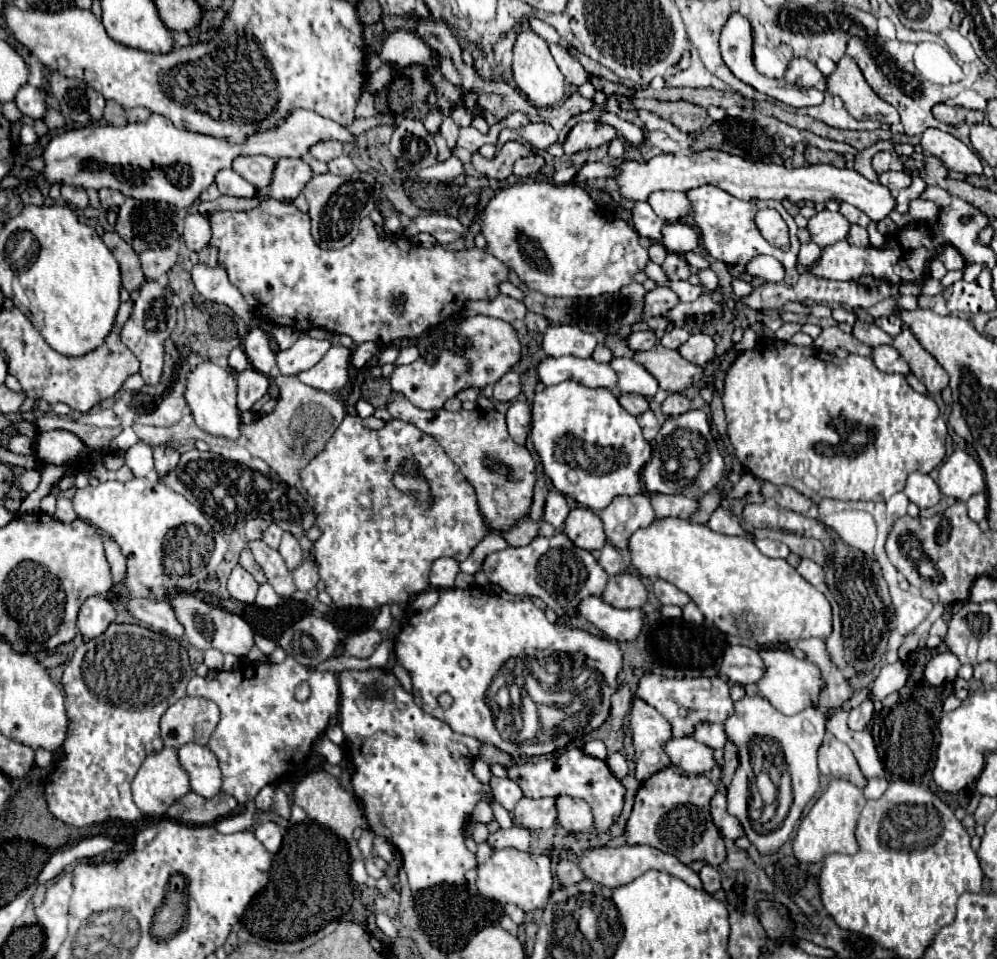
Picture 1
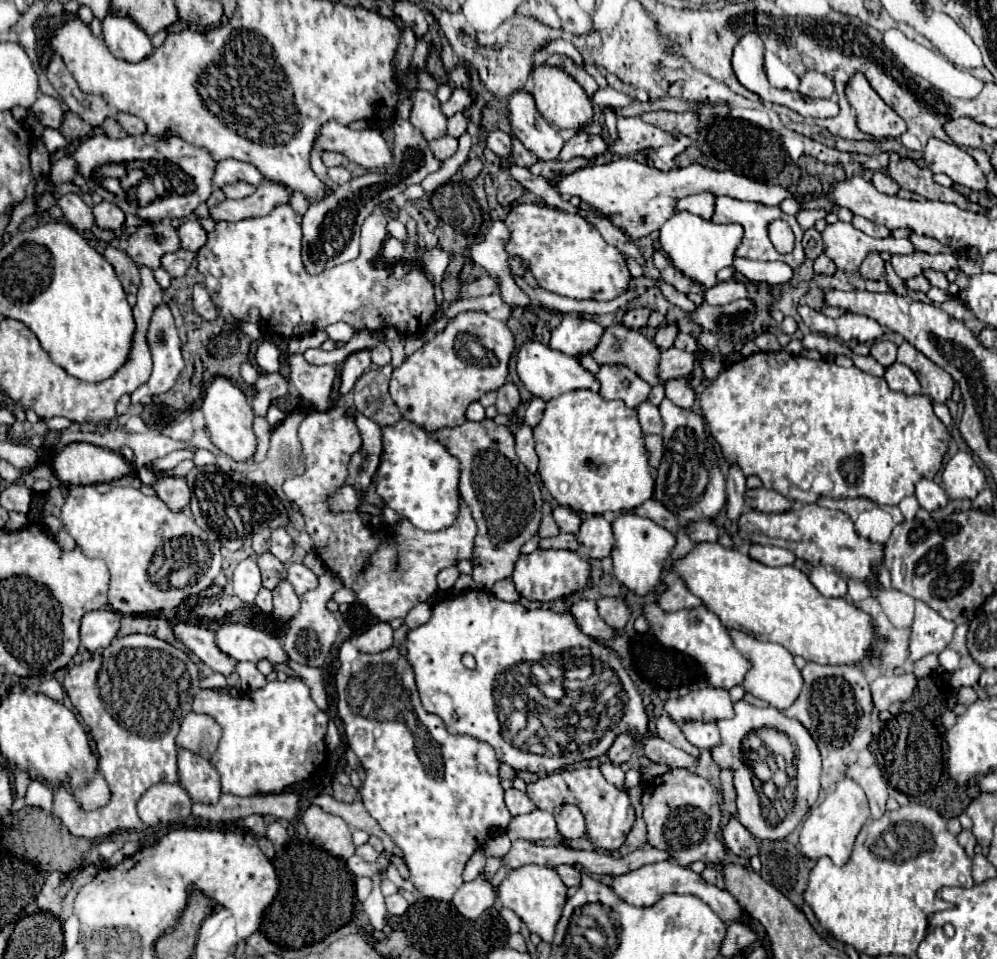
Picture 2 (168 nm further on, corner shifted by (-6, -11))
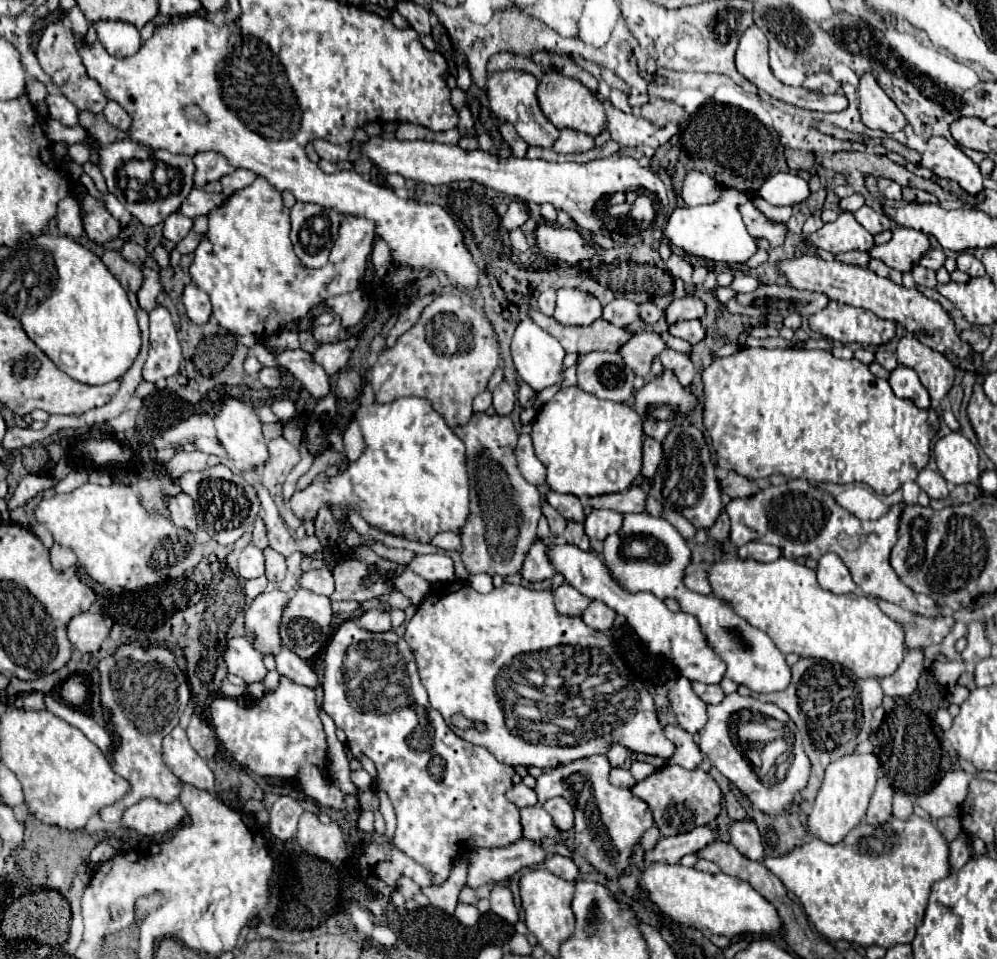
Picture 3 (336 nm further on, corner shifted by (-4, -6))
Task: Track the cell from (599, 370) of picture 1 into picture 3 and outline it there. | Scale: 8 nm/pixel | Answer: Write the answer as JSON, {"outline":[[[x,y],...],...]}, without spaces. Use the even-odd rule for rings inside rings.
{"outline":[[[524,319],[518,323],[514,335],[512,335],[512,345],[514,345],[514,365],[518,369],[518,375],[538,393],[562,379],[562,359],[564,351],[562,345],[542,327],[538,327],[532,319]]]}

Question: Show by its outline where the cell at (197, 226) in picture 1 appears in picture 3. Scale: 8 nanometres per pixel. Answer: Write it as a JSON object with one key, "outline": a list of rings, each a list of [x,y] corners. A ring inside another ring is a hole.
{"outline":[[[172,213],[168,215],[168,219],[164,221],[164,237],[178,243],[180,239],[186,237],[186,233],[192,229],[192,219],[184,217],[182,213]]]}

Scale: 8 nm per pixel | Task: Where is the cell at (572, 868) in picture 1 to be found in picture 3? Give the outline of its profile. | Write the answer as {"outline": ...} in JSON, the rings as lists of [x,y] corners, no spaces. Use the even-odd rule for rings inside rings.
{"outline":[[[552,855],[546,859],[544,867],[548,871],[552,871],[554,875],[566,879],[566,881],[574,881],[578,877],[578,867],[574,865],[574,861],[570,857],[562,857],[562,855]]]}

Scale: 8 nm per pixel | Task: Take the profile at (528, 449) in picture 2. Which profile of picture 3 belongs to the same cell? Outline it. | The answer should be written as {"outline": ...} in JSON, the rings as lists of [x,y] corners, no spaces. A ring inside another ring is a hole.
{"outline":[[[520,435],[516,457],[518,457],[518,469],[522,471],[522,477],[528,483],[534,483],[536,487],[546,485],[546,467],[542,467],[542,461],[536,457],[530,435]]]}

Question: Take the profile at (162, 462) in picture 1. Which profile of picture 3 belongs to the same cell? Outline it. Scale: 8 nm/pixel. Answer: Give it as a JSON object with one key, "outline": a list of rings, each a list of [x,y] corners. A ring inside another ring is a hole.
{"outline":[[[180,493],[176,497],[170,497],[168,501],[168,513],[170,519],[176,527],[182,527],[190,533],[196,533],[198,523],[196,523],[196,511],[194,511],[194,501],[186,493]]]}

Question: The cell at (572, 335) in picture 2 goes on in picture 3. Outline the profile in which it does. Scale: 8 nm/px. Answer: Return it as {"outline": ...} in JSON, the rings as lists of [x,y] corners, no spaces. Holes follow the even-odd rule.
{"outline":[[[562,287],[556,291],[556,297],[558,301],[554,317],[564,325],[590,325],[602,315],[600,301],[594,295],[584,293],[580,289]]]}

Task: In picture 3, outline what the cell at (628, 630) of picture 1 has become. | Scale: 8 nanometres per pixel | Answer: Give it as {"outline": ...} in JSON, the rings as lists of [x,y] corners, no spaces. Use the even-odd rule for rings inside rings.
{"outline":[[[568,583],[556,587],[552,591],[554,595],[554,605],[560,613],[566,613],[566,615],[582,615],[582,611],[588,607],[590,599],[586,595],[582,595],[580,591],[576,591],[574,587],[570,587]]]}

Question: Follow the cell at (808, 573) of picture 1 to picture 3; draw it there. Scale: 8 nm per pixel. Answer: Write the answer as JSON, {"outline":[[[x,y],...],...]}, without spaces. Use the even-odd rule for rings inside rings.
{"outline":[[[826,553],[818,561],[818,583],[832,591],[832,593],[852,593],[858,591],[856,583],[852,581],[852,575],[848,567],[842,563],[842,559],[834,553]]]}

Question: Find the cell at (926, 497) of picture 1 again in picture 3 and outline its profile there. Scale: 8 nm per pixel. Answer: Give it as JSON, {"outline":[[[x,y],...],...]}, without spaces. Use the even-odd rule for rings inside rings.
{"outline":[[[922,469],[918,473],[918,485],[932,499],[944,499],[944,497],[948,497],[948,483],[946,483],[946,479],[938,471]]]}

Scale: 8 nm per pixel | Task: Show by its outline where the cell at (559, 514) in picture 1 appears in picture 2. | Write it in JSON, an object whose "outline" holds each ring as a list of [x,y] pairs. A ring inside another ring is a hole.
{"outline":[[[556,506],[554,508],[554,520],[560,528],[560,532],[570,532],[570,534],[576,534],[582,520],[578,518],[578,514],[570,508],[564,508],[564,506]]]}

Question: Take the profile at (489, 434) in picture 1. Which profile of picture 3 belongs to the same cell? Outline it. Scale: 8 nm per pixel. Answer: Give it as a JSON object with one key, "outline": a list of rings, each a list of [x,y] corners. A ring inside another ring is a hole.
{"outline":[[[474,413],[470,423],[456,427],[454,433],[466,445],[470,475],[470,517],[460,533],[464,543],[460,559],[470,575],[516,575],[528,549],[538,541],[536,523],[542,515],[538,487],[528,483],[516,465],[518,433],[510,417],[486,413]]]}

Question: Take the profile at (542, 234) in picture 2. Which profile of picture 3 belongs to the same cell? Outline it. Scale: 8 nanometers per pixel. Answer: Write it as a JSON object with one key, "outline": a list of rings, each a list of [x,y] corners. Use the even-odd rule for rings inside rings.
{"outline":[[[558,225],[536,227],[536,243],[548,261],[560,261],[568,269],[574,269],[582,261],[592,259],[596,253],[596,247],[584,243],[578,231],[564,229]]]}

